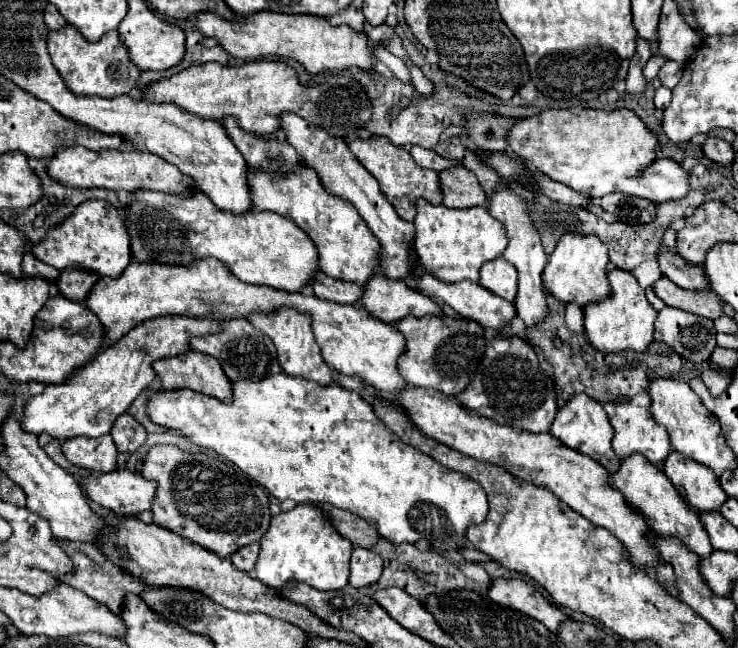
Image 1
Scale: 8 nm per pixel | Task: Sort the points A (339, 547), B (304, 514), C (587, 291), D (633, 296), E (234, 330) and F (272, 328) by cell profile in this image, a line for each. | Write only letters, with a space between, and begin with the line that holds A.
A B
C
D
E
F

